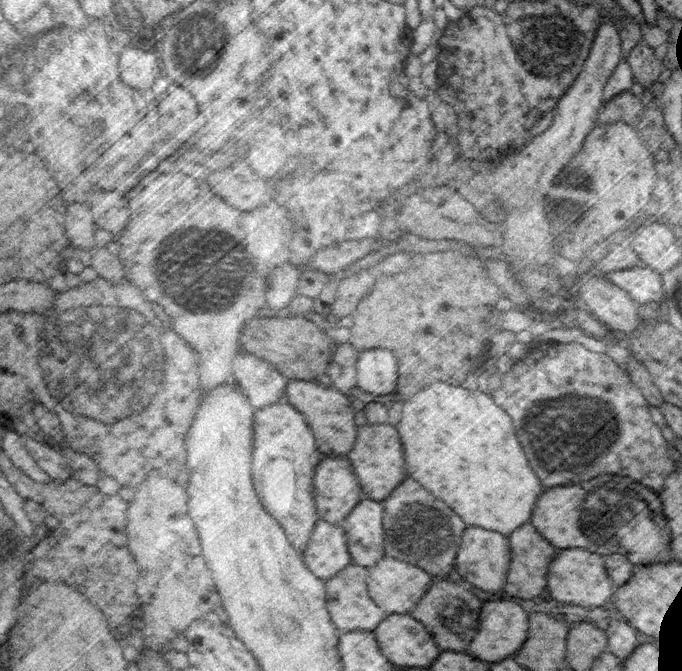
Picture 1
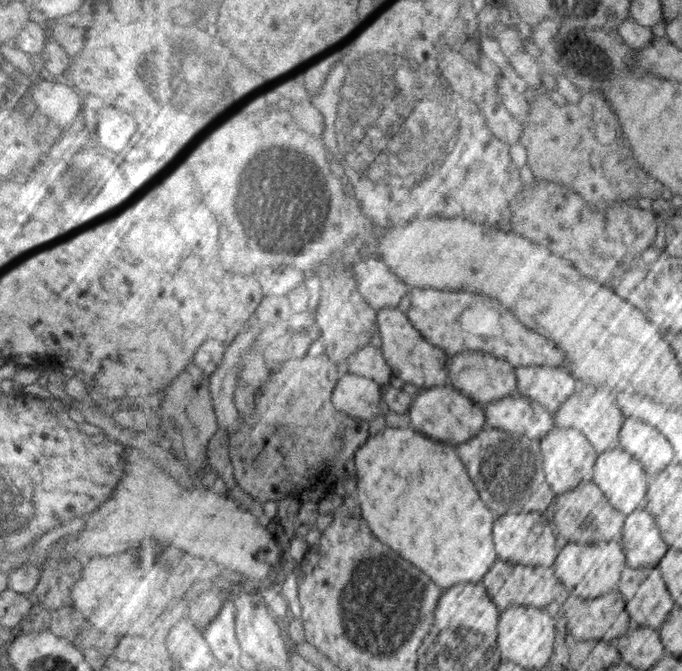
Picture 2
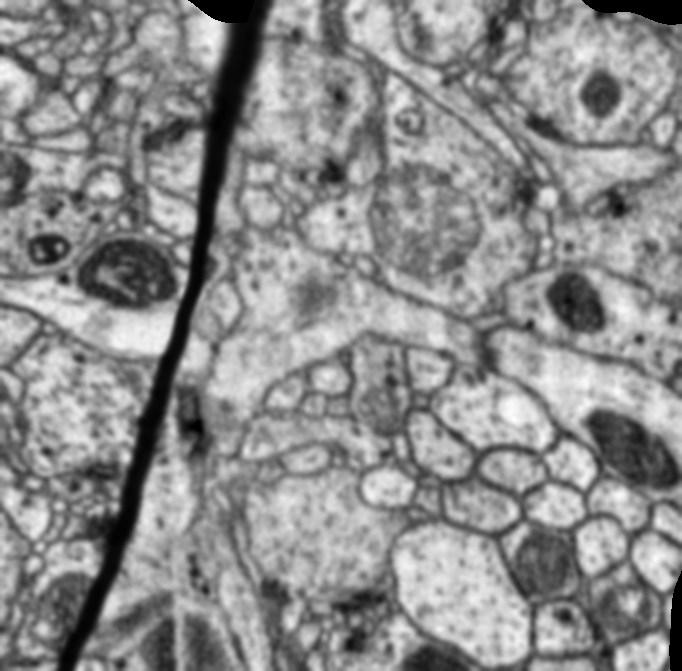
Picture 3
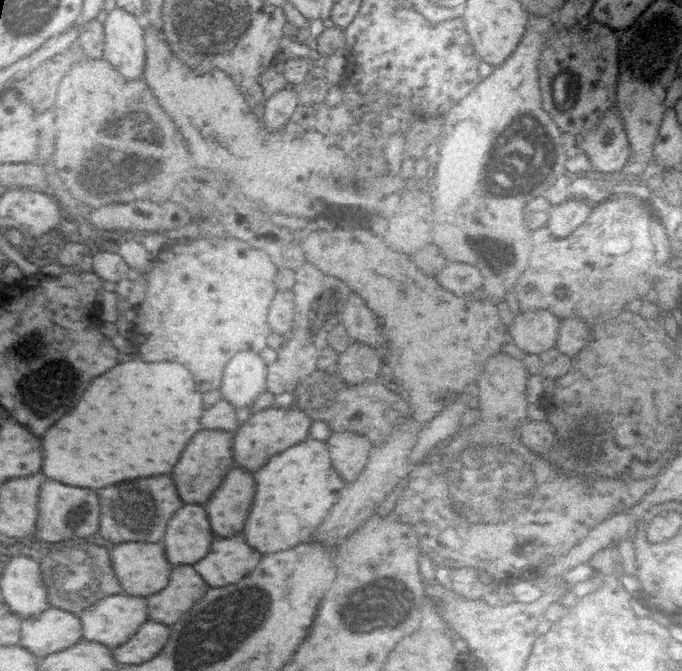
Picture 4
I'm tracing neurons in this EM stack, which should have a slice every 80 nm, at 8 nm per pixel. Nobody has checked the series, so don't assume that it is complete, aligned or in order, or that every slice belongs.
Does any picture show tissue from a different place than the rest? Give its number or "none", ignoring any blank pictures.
none

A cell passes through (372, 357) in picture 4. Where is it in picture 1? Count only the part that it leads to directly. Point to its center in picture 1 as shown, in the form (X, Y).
(283, 284)

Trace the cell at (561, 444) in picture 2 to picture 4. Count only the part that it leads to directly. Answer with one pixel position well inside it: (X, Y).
(142, 570)

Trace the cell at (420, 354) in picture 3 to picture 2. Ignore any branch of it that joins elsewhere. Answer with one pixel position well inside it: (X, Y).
(381, 288)

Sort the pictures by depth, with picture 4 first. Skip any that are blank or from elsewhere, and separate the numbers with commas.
4, 3, 1, 2

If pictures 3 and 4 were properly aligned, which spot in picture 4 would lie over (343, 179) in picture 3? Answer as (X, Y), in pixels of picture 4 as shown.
(546, 419)

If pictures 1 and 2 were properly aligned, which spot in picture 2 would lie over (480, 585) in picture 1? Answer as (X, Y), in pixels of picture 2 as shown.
(551, 540)

